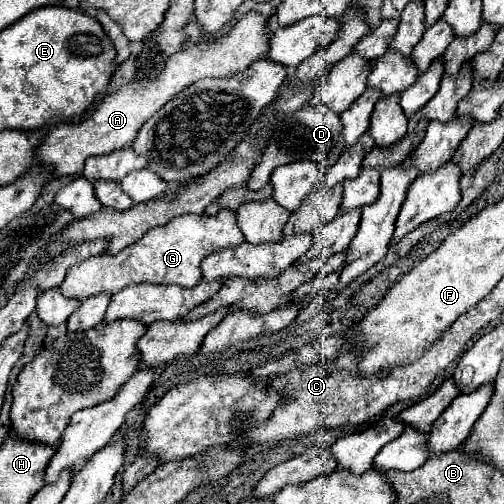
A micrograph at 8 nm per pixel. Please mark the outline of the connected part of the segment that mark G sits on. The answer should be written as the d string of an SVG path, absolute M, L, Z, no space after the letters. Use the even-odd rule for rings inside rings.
M222 209L216 215L180 215L164 227L148 231L140 241L116 255L96 255L74 265L64 283L60 285L66 297L84 299L98 293L118 293L130 283L174 283L182 287L194 287L202 281L200 263L204 257L218 249L244 243L244 233L236 225L236 213Z

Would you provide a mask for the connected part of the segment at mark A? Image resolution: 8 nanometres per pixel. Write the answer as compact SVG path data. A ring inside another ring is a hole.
M250 11L224 37L198 41L198 43L186 41L178 53L166 59L164 69L154 79L146 79L146 77L134 79L130 85L120 87L120 91L106 95L102 103L96 105L96 109L80 123L60 123L48 129L44 143L36 151L38 161L52 165L54 177L80 175L84 169L84 161L88 157L106 155L116 149L132 145L144 121L148 121L148 117L160 111L172 97L176 97L176 93L184 91L188 85L194 85L204 77L212 77L212 79L232 77L244 71L250 63L264 57L268 53L268 41L272 37L268 23L270 17L258 11Z

